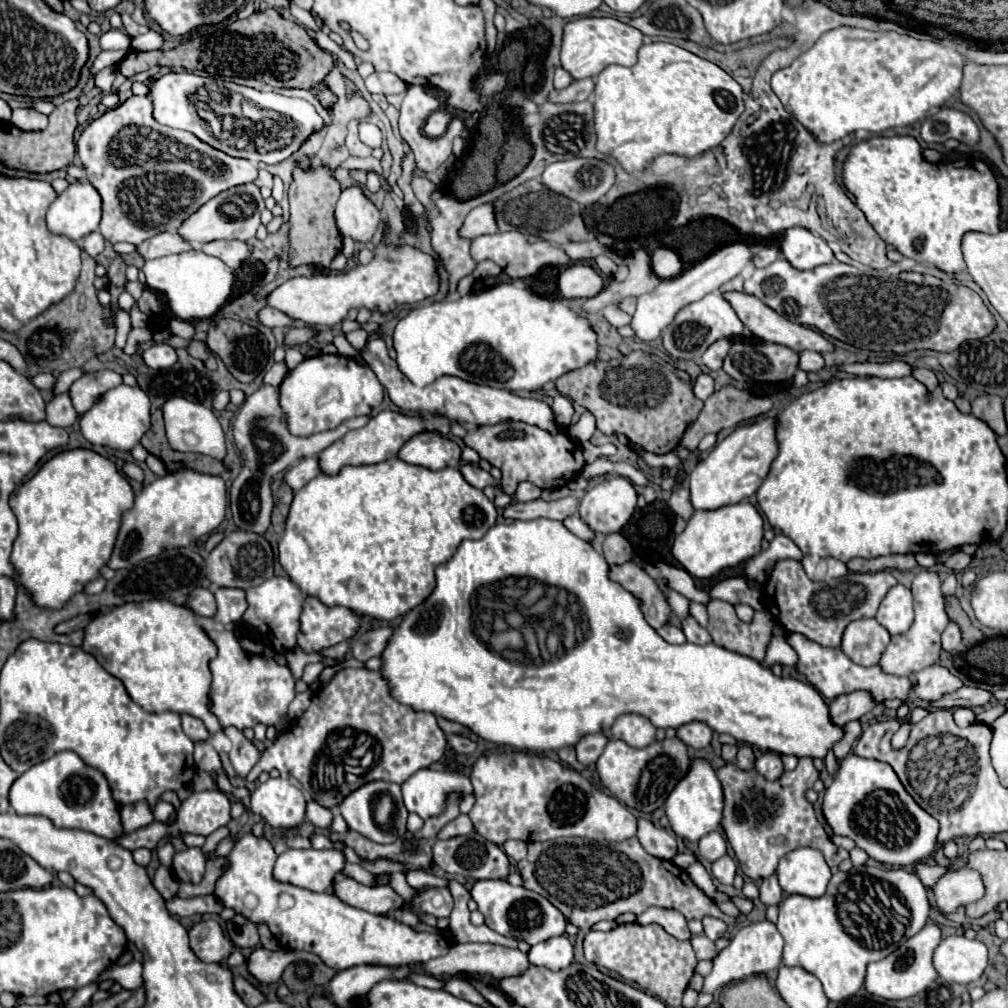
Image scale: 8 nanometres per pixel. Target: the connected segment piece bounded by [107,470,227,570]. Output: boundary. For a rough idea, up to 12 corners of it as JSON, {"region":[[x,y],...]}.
{"region":[[193,470],[145,486],[107,566],[129,568],[217,530],[227,492]]}

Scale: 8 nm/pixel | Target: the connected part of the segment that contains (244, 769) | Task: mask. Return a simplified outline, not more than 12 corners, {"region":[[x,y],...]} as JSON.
{"region":[[237,728],[223,732],[233,742],[229,752],[237,774],[245,778],[261,752]]}

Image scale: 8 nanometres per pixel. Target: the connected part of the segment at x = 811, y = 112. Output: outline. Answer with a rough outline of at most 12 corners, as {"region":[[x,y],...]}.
{"region":[[839,26],[771,78],[819,142],[923,120],[939,40]]}

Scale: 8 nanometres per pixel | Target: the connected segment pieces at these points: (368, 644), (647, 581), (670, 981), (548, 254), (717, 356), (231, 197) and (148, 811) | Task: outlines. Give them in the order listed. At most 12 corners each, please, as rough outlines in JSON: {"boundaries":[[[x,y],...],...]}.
{"boundaries":[[[377,628],[355,636],[353,656],[367,662],[381,656],[393,628]],[[635,562],[609,566],[609,578],[641,602],[651,628],[669,622],[661,586]],[[659,924],[589,932],[587,962],[669,1006],[697,966]],[[495,232],[473,240],[475,262],[493,260],[511,278],[571,266],[563,246]],[[727,338],[713,342],[703,354],[709,370],[719,370],[731,342]],[[255,184],[237,188],[201,206],[179,234],[193,246],[255,238],[263,206]],[[145,800],[121,808],[125,832],[135,832],[155,820]]]}

